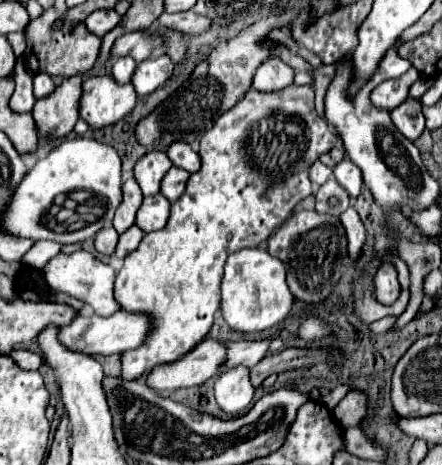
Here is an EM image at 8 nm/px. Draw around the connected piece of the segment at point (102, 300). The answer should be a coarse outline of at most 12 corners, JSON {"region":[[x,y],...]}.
{"region":[[86,250],[40,268],[52,290],[98,316],[120,310],[114,268]]}

